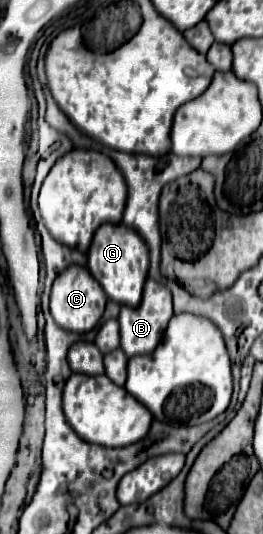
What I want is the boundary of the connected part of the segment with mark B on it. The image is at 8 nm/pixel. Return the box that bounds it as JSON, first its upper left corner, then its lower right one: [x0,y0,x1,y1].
[118,280,172,358]

